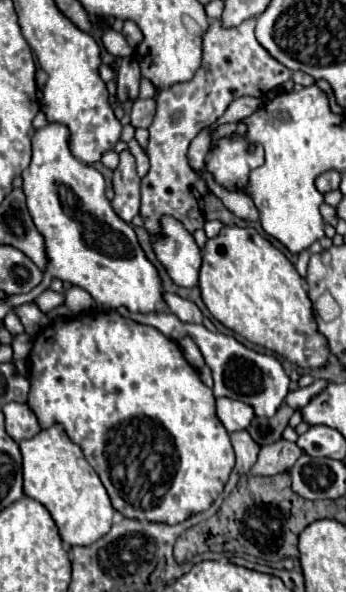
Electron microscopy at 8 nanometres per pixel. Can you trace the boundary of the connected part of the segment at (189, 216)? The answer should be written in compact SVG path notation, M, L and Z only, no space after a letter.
M249 18L233 30L225 30L215 20L203 38L201 68L189 82L173 84L157 94L157 114L149 126L147 154L151 160L149 172L141 180L141 218L151 238L161 236L161 216L173 216L189 234L203 228L203 198L195 184L199 174L191 168L187 148L191 140L207 126L223 116L231 100L239 96L265 96L271 88L285 84L291 72L285 70L255 38L255 20Z

